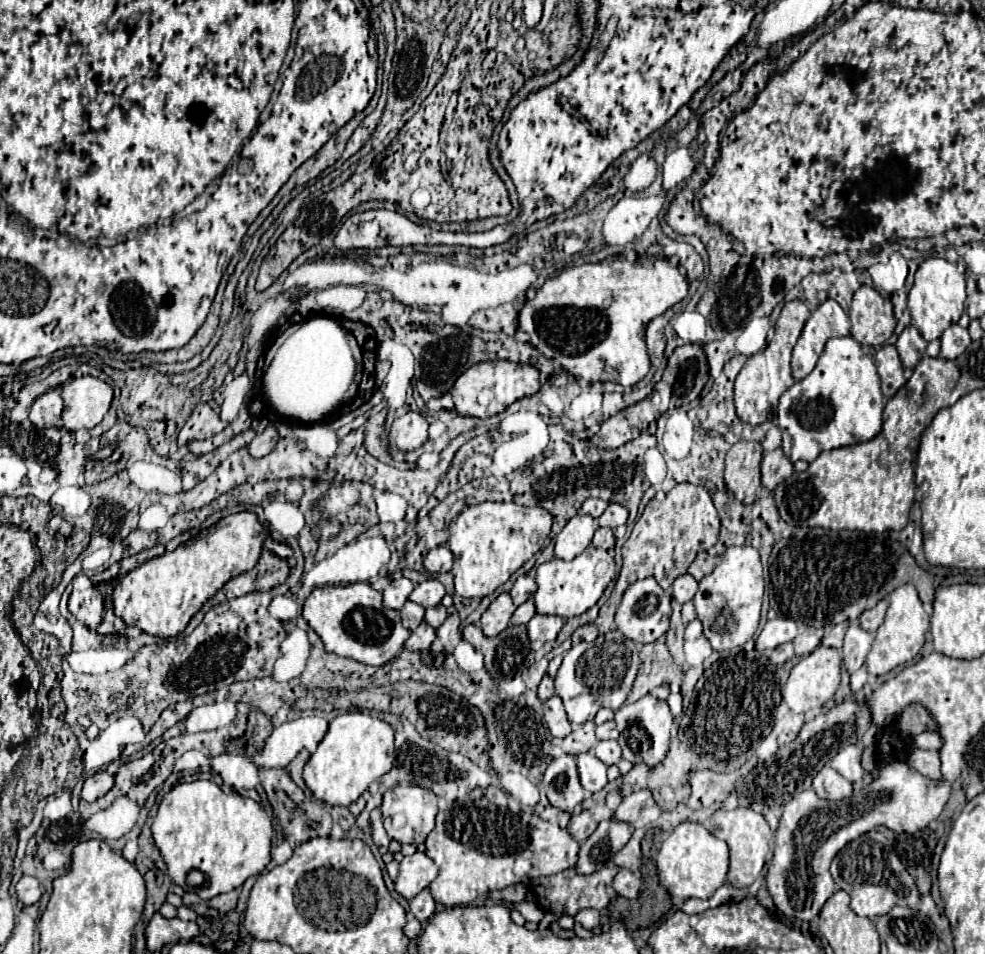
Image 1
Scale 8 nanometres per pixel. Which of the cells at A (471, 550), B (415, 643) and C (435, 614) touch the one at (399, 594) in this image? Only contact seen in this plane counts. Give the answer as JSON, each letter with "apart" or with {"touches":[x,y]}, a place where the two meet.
{"A":"apart","B":"apart","C":"apart"}

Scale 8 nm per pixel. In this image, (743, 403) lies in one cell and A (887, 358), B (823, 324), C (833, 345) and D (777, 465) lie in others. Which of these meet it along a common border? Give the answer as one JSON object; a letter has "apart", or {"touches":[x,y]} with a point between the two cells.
{"A":"apart","B":{"touches":[794,346]},"C":{"touches":[779,400]},"D":"apart"}

